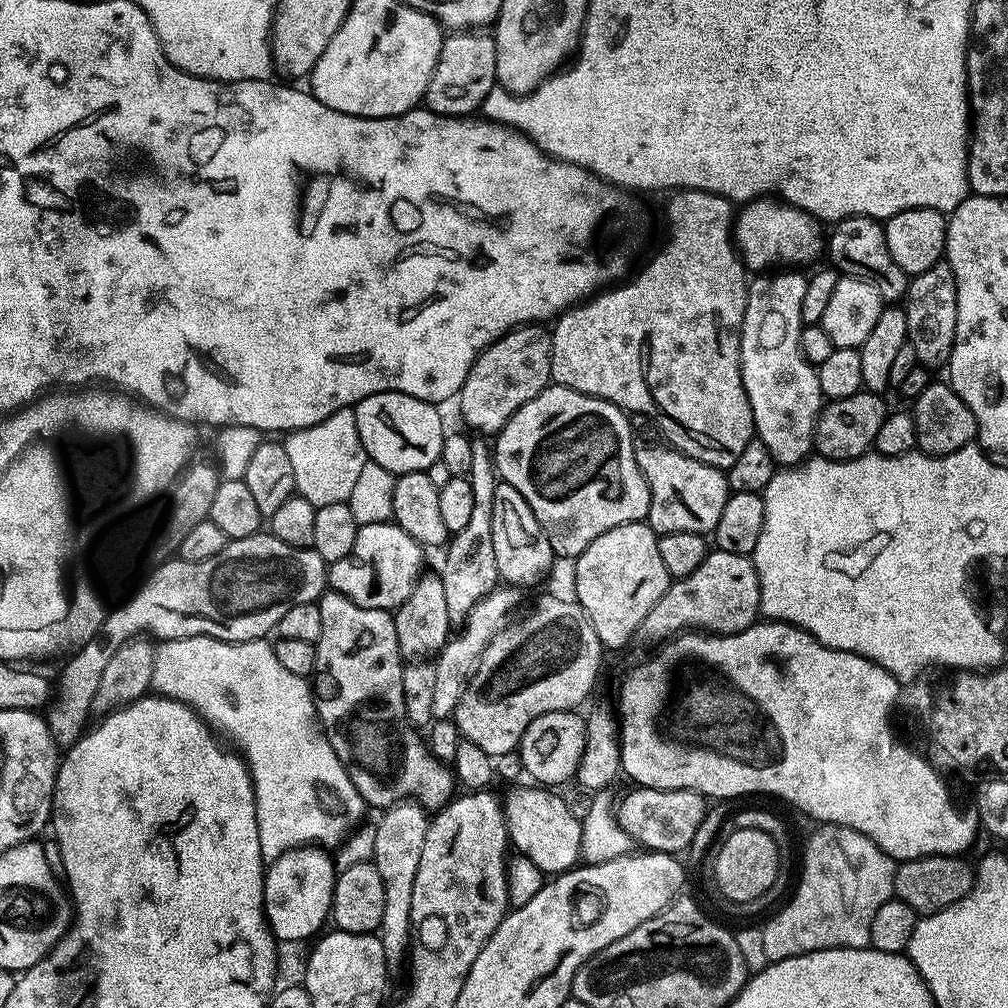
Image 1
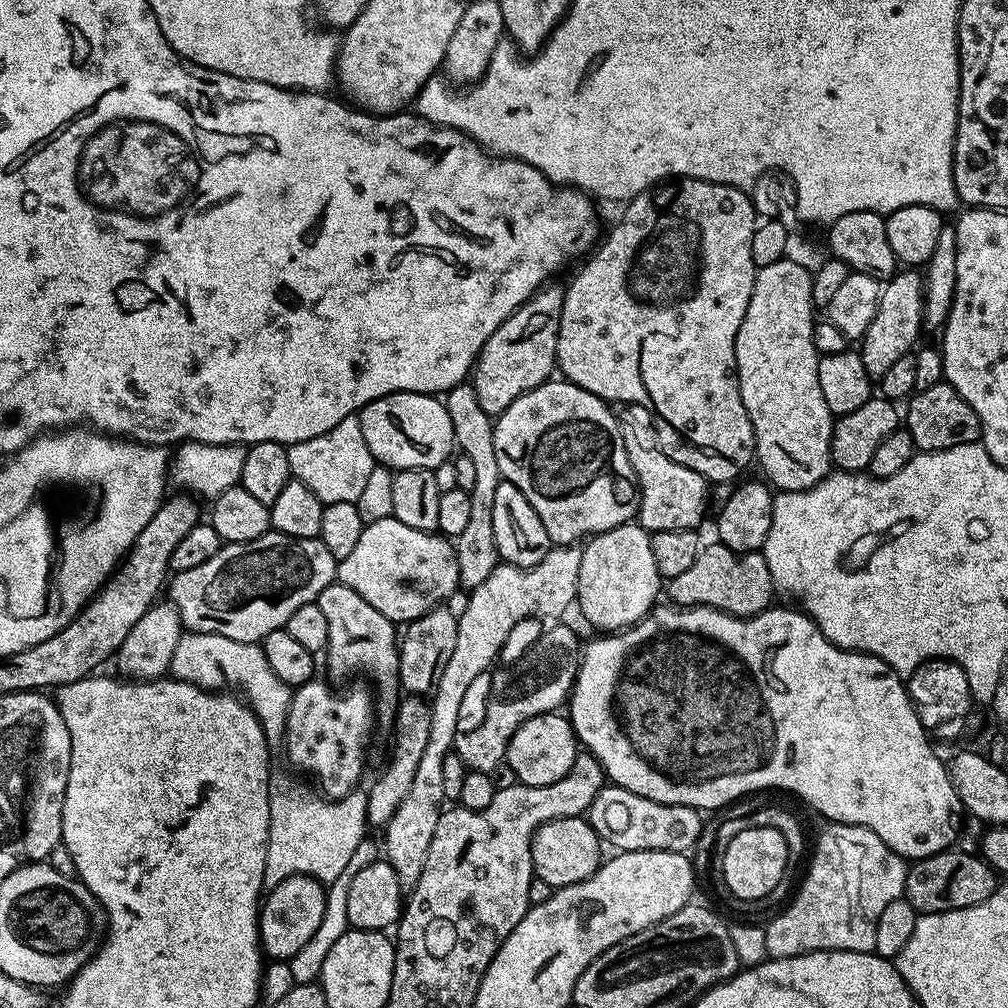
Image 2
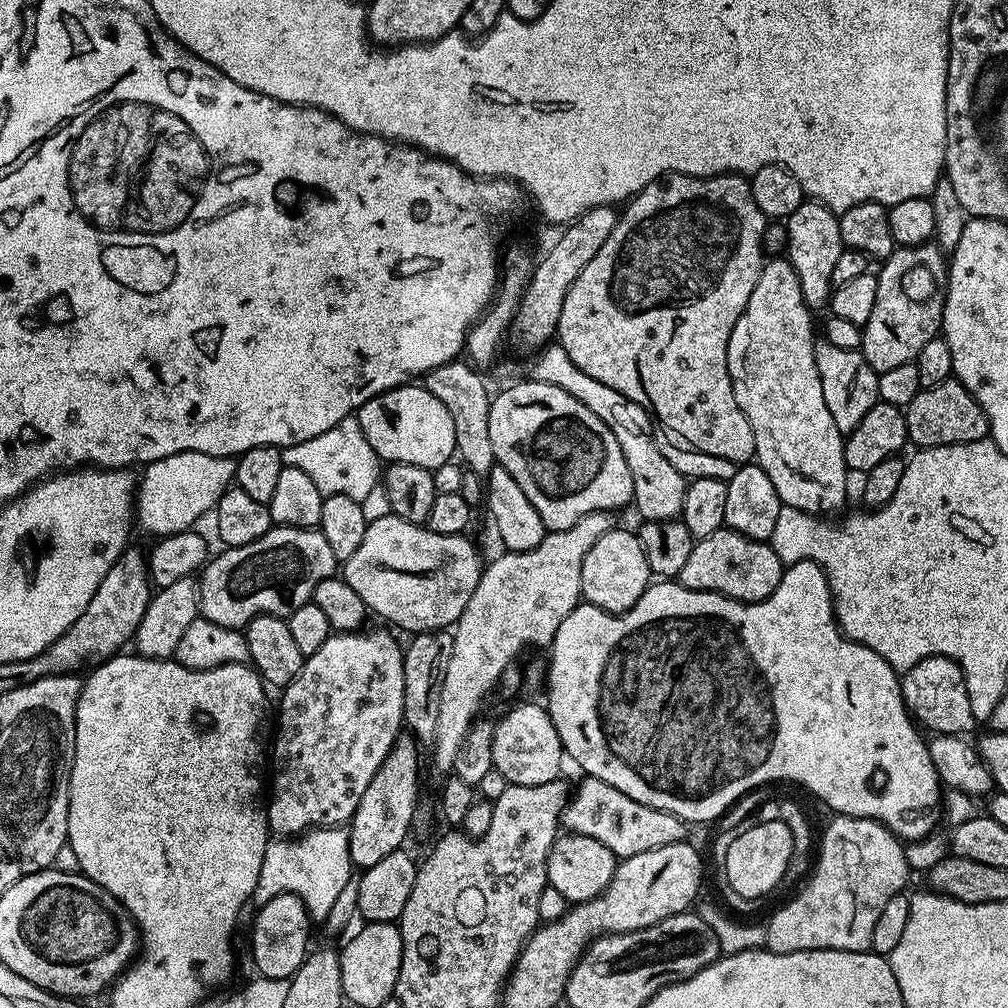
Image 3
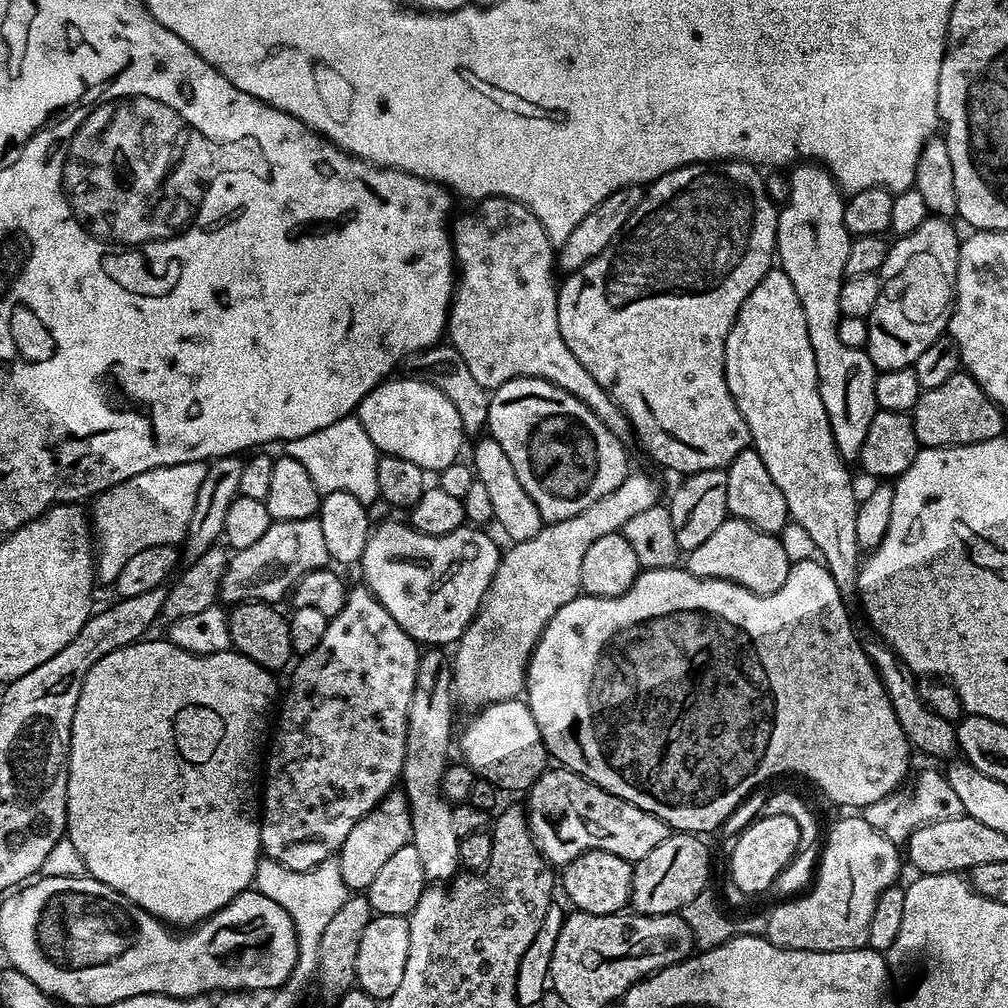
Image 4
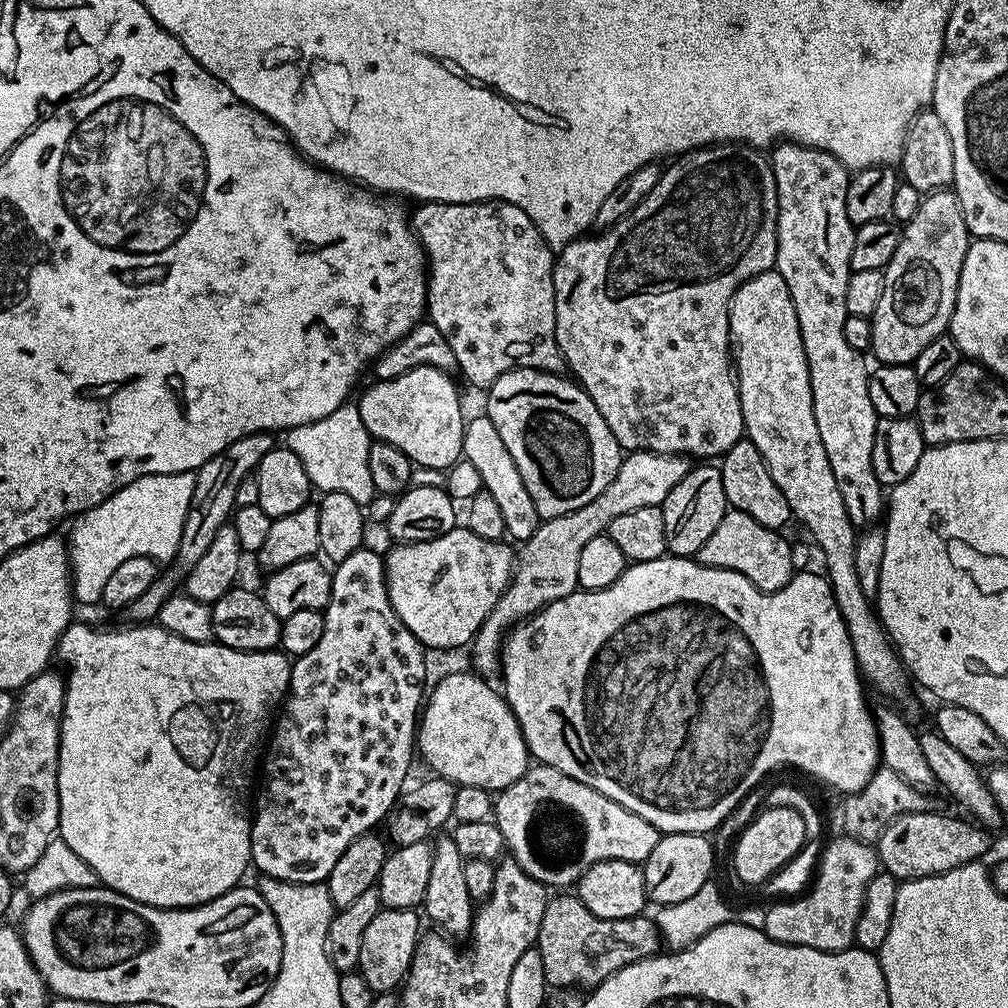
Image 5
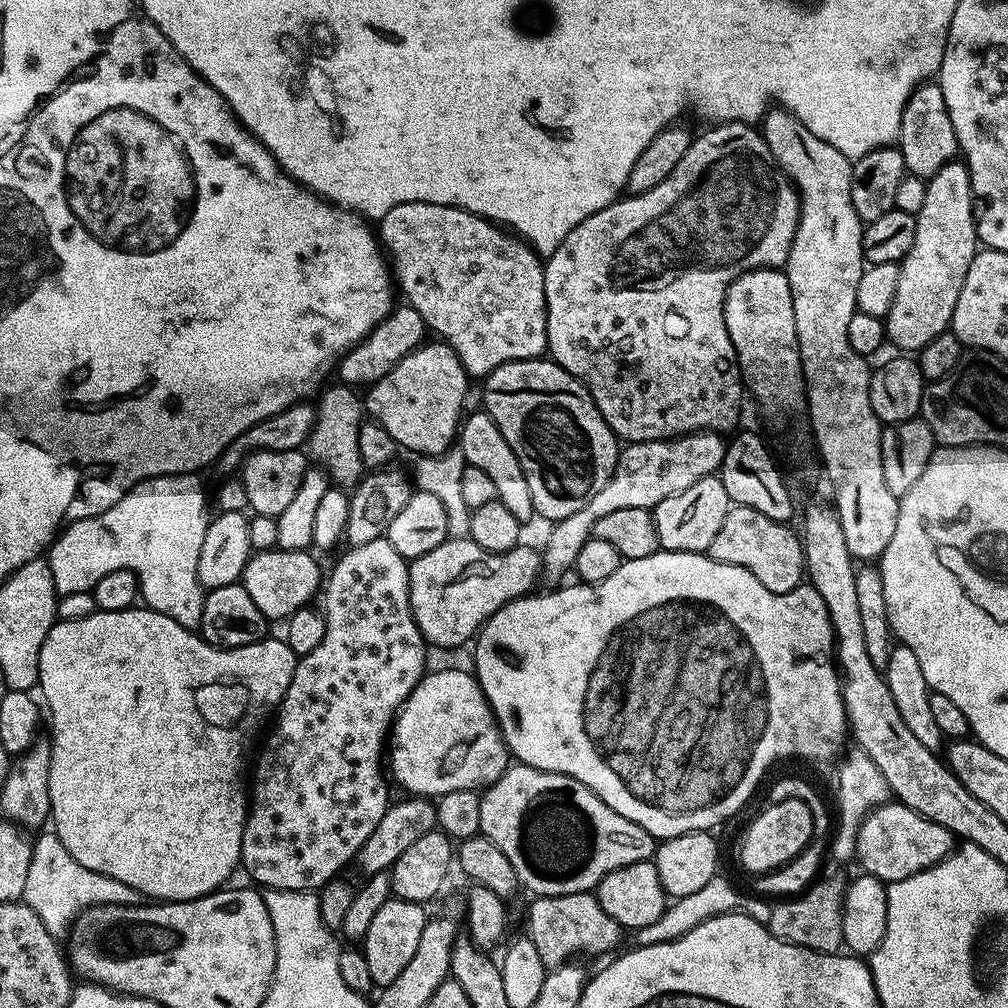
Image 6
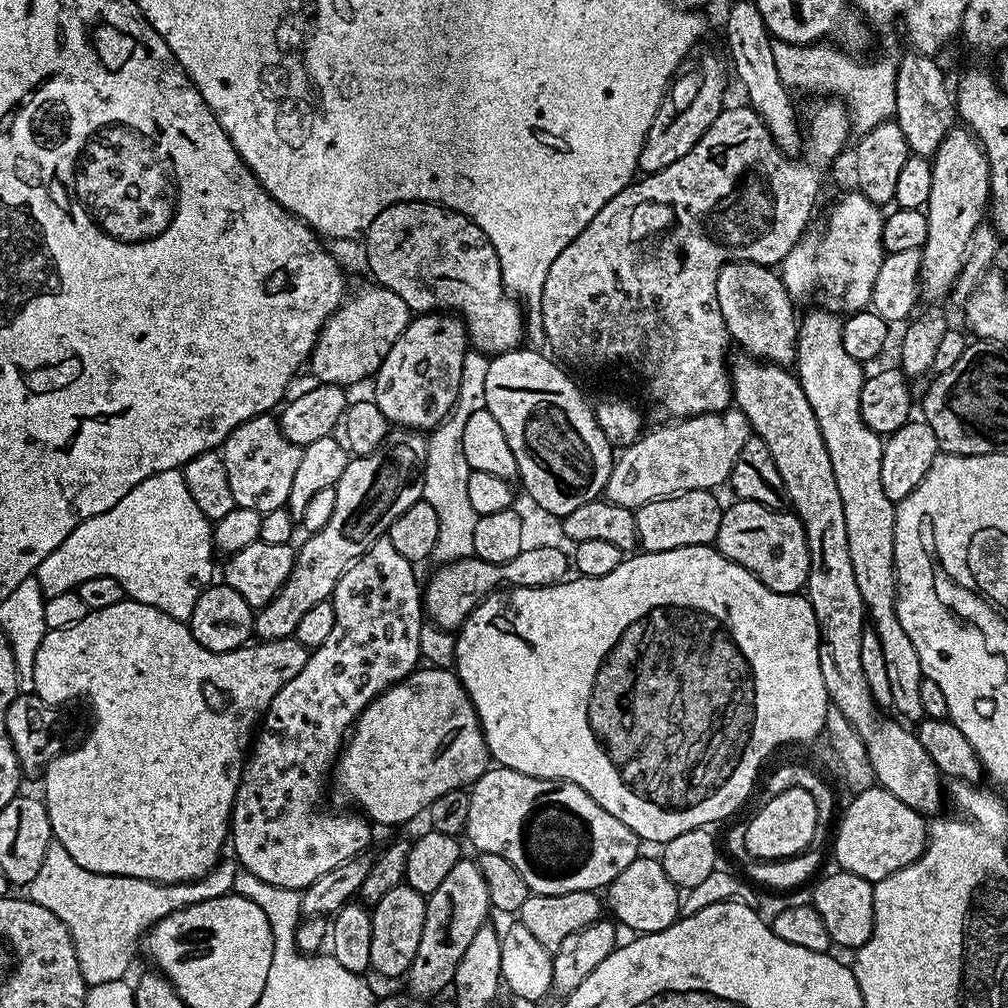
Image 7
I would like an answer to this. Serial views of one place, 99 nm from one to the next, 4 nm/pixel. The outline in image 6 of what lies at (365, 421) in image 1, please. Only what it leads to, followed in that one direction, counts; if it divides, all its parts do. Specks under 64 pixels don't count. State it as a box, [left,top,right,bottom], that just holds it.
[366,342,466,456]

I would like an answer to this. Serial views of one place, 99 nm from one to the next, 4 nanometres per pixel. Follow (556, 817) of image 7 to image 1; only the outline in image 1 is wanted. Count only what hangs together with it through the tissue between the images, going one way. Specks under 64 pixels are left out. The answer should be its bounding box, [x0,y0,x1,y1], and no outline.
[618,786,705,854]

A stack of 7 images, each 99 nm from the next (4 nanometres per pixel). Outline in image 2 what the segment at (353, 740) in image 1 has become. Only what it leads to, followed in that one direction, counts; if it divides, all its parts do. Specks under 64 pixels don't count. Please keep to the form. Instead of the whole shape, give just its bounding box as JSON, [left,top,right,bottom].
[314,582,401,725]

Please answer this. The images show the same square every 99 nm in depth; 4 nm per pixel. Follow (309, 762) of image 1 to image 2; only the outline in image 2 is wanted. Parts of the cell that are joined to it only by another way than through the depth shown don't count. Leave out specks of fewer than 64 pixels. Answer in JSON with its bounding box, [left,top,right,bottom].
[170,632,369,890]

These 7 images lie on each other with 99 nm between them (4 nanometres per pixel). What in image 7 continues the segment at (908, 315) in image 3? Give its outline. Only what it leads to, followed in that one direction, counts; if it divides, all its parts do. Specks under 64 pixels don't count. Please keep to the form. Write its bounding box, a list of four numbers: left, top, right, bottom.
[920,126,990,301]

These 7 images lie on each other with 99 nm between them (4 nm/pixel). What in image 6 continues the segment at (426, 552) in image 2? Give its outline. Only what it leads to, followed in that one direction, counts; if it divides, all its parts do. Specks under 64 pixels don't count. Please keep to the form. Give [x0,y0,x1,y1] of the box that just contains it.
[408,538,542,648]

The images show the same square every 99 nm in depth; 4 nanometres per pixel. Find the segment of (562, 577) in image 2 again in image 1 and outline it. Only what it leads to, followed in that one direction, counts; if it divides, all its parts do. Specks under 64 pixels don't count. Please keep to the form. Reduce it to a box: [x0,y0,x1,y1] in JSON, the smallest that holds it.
[372,587,522,965]

